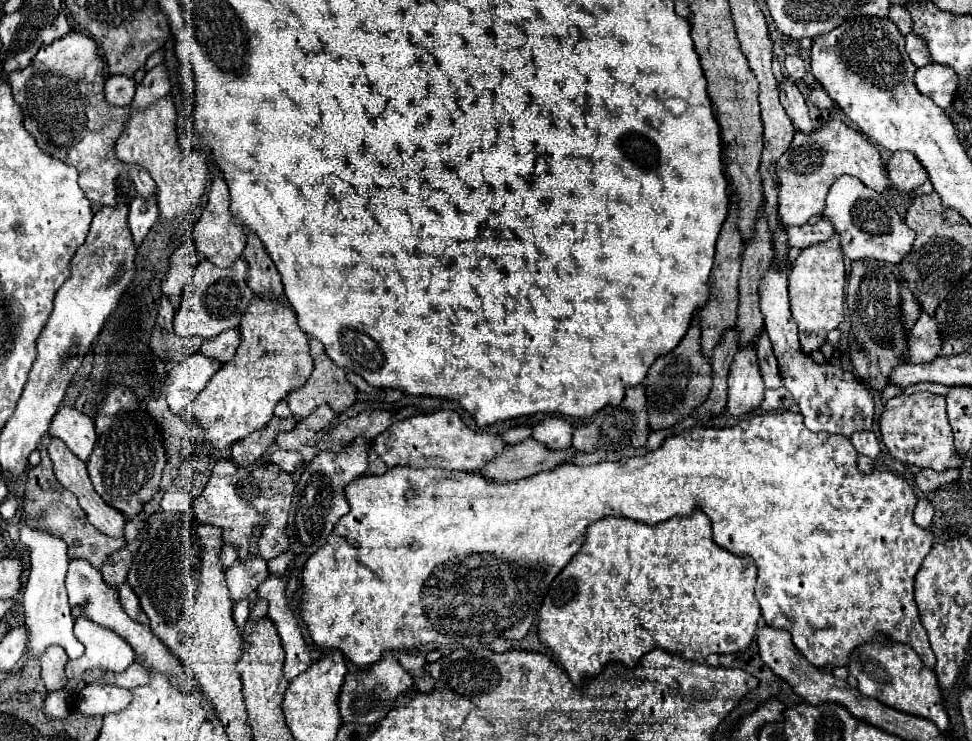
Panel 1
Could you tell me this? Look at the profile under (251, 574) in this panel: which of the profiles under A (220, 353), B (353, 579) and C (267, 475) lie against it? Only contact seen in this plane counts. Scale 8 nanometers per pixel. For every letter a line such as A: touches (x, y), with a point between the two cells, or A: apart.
A: apart
B: apart
C: touches (245, 560)

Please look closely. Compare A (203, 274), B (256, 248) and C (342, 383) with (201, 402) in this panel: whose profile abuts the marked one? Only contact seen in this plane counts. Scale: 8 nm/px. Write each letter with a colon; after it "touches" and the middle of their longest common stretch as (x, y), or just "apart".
A: touches (245, 310)
B: touches (271, 296)
C: touches (311, 371)

